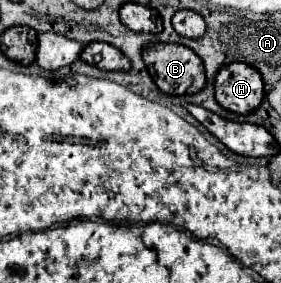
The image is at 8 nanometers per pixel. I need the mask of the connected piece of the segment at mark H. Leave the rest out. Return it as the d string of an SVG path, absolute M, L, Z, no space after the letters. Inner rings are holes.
M244 62L222 66L216 74L216 100L222 108L248 114L260 106L264 98L264 82L258 70Z

